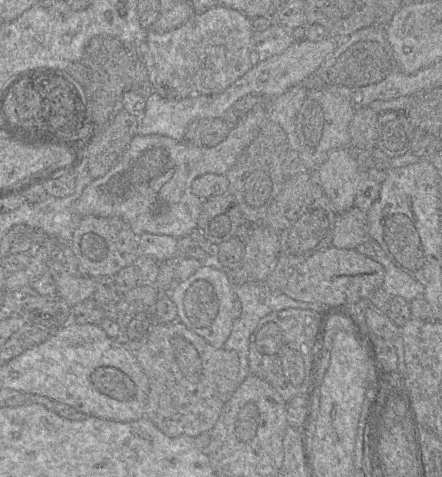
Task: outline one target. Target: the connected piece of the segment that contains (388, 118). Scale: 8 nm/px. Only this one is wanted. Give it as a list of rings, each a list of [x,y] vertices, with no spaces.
[[[406,111],[380,112],[376,147],[390,158],[401,156],[410,151],[414,130]]]

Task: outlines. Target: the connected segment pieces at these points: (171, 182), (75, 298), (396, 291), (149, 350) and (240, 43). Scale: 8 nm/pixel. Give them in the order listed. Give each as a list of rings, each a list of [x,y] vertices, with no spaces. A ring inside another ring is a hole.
[[[257,104],[238,126],[231,129],[228,136],[213,147],[193,146],[185,141],[176,141],[162,135],[136,135],[128,147],[102,177],[92,179],[83,190],[81,196],[73,203],[72,212],[80,217],[85,216],[117,216],[127,222],[136,236],[144,233],[169,235],[175,238],[189,236],[198,228],[198,219],[202,208],[202,199],[192,192],[192,181],[204,174],[226,175],[236,164],[238,158],[257,136],[268,121],[263,104]]]
[[[61,259],[49,261],[48,273],[54,278],[57,295],[71,307],[93,297],[96,279],[84,275],[72,275],[63,266]]]
[[[373,239],[369,240],[376,254],[376,261],[385,270],[385,277],[381,288],[391,296],[400,296],[408,302],[416,298],[423,298],[424,286],[407,273],[397,268],[387,257],[382,247]]]
[[[178,320],[158,324],[147,342],[134,354],[149,381],[145,417],[169,437],[195,438],[210,432],[225,404],[240,385],[238,354],[224,348],[214,348]]]
[[[216,5],[204,13],[195,14],[188,21],[173,30],[167,32],[156,32],[148,30],[146,39],[139,45],[139,53],[142,60],[144,61],[152,91],[155,91],[163,98],[173,99],[173,96],[177,94],[171,91],[171,87],[173,86],[190,86],[190,91],[196,91],[196,94],[215,95],[223,92],[232,83],[238,80],[241,76],[243,76],[247,71],[249,71],[258,63],[272,56],[278,55],[286,50],[292,43],[294,43],[292,31],[293,30],[288,29],[278,22],[275,22],[264,31],[255,31],[252,27],[251,19],[245,14],[236,9],[232,9],[222,5]]]

